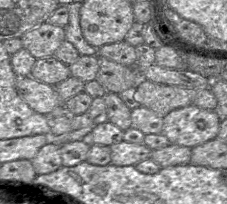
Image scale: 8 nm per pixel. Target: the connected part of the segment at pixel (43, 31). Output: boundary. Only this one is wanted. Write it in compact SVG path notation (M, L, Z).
M45 22L21 37L23 48L36 60L54 56L65 40L65 28Z

